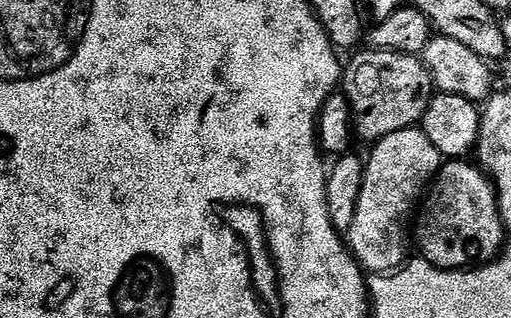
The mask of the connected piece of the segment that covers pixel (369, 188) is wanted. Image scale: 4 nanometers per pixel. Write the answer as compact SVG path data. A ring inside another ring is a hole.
M419 128L393 132L374 143L370 150L371 155L365 158L357 212L351 229L346 231L345 241L359 265L374 276L392 273L408 261L409 219L445 159L433 148L433 140Z

